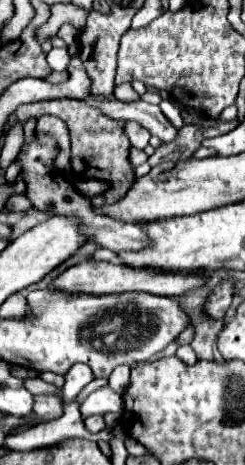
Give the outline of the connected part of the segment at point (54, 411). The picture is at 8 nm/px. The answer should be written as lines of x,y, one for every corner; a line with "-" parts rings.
35,396
35,410
33,416
41,420
51,420
63,414
61,400
57,396

